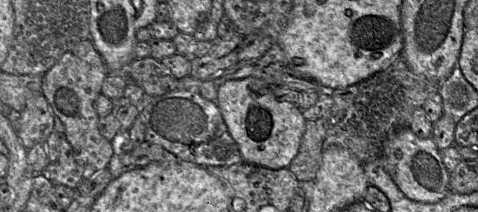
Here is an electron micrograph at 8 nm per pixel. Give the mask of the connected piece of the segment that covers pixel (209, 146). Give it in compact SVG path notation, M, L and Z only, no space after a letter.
M174 90L155 97L144 92L140 117L145 125L145 140L163 147L180 160L203 167L230 166L243 162L216 101L204 98L199 91Z

